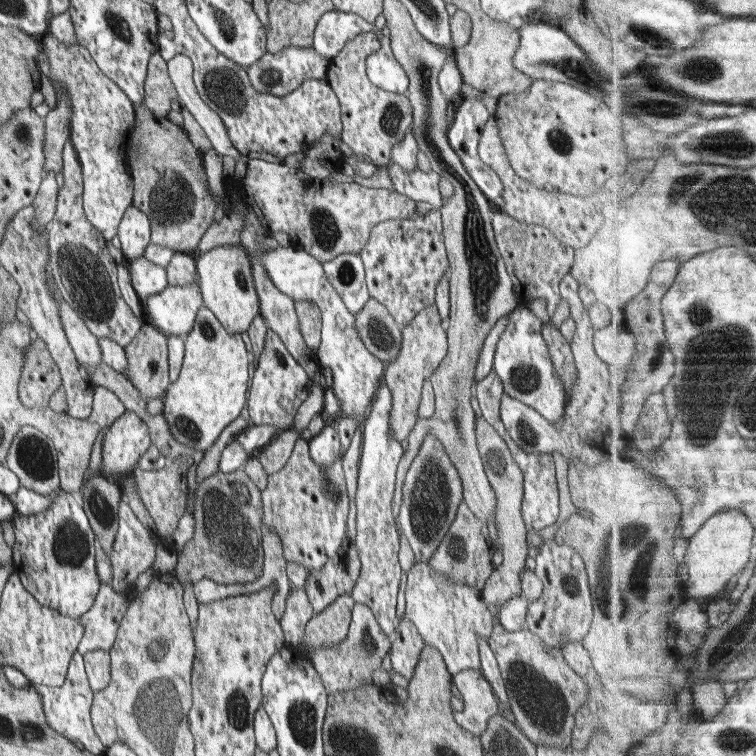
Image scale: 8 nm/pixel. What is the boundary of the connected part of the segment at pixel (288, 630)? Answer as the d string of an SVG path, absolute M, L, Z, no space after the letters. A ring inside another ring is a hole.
M292 588L286 601L284 614L280 620L285 642L297 646L303 639L306 623L315 613L306 591L300 588Z

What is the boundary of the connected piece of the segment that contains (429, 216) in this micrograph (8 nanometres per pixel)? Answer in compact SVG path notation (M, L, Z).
M433 208L426 214L415 214L410 219L379 222L371 230L369 241L359 255L365 266L365 281L370 297L388 310L398 326L408 325L424 308L435 304L436 286L450 266L445 249L441 212Z

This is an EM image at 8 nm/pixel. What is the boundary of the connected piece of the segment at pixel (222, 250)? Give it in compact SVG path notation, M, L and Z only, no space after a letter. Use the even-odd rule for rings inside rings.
M240 244L215 246L195 261L203 305L216 316L228 334L246 333L259 314L260 304L253 283L251 259L244 247Z

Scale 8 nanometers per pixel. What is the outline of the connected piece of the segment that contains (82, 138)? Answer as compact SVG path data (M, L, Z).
M50 32L42 39L42 50L39 51L38 69L43 72L55 88L56 96L66 91L72 105L71 135L78 160L83 172L83 209L88 222L102 232L105 240L112 240L118 232L120 221L129 206L133 205L133 176L129 165L131 134L135 129L135 110L132 101L123 90L108 78L96 64L92 55L82 45L66 45L56 39Z

